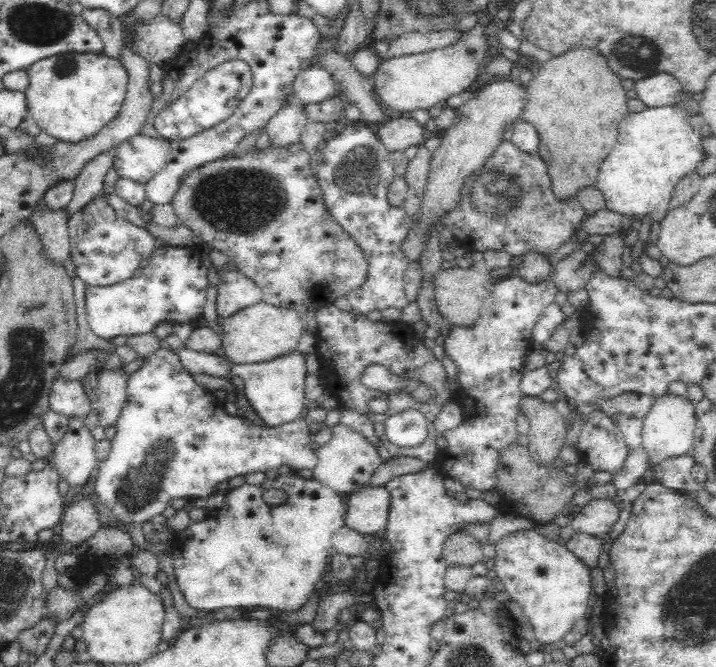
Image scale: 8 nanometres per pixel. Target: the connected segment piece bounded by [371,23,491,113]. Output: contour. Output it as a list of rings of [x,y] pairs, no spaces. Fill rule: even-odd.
[[[476,23],[452,46],[380,60],[371,78],[378,100],[388,110],[401,113],[442,106],[447,98],[468,89],[476,80],[478,65],[491,47],[489,40],[488,29]]]

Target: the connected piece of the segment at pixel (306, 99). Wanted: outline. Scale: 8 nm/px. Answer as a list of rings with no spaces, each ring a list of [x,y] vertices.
[[[311,66],[296,76],[292,96],[307,105],[337,96],[339,91],[337,82],[327,70]]]

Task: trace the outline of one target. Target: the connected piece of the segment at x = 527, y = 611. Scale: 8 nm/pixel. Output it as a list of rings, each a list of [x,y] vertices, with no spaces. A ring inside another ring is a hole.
[[[535,528],[505,532],[493,546],[496,577],[502,580],[511,602],[523,610],[536,642],[548,650],[574,628],[575,622],[587,616],[590,569],[565,546],[546,539]]]

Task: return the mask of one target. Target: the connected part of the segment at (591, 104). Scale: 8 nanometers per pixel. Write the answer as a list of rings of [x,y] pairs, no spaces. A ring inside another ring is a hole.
[[[572,48],[542,63],[526,83],[528,104],[521,117],[538,132],[538,156],[545,162],[554,196],[558,200],[576,197],[582,188],[592,187],[599,168],[618,140],[620,120],[628,114],[626,95],[617,74],[610,72],[606,59],[595,48]]]

